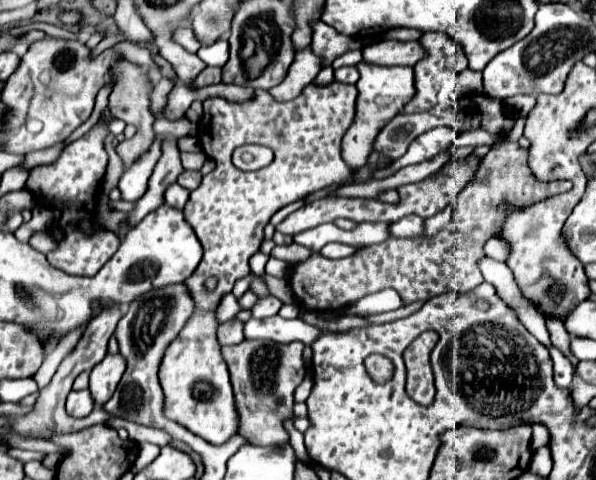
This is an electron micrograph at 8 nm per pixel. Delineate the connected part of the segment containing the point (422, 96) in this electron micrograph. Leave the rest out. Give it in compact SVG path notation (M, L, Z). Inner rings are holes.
M425 32L421 36L425 42L425 50L429 50L429 58L425 62L417 62L415 72L415 96L401 108L399 114L413 114L413 110L429 110L431 94L441 90L437 78L455 78L459 72L467 68L467 58L457 42L441 32Z

